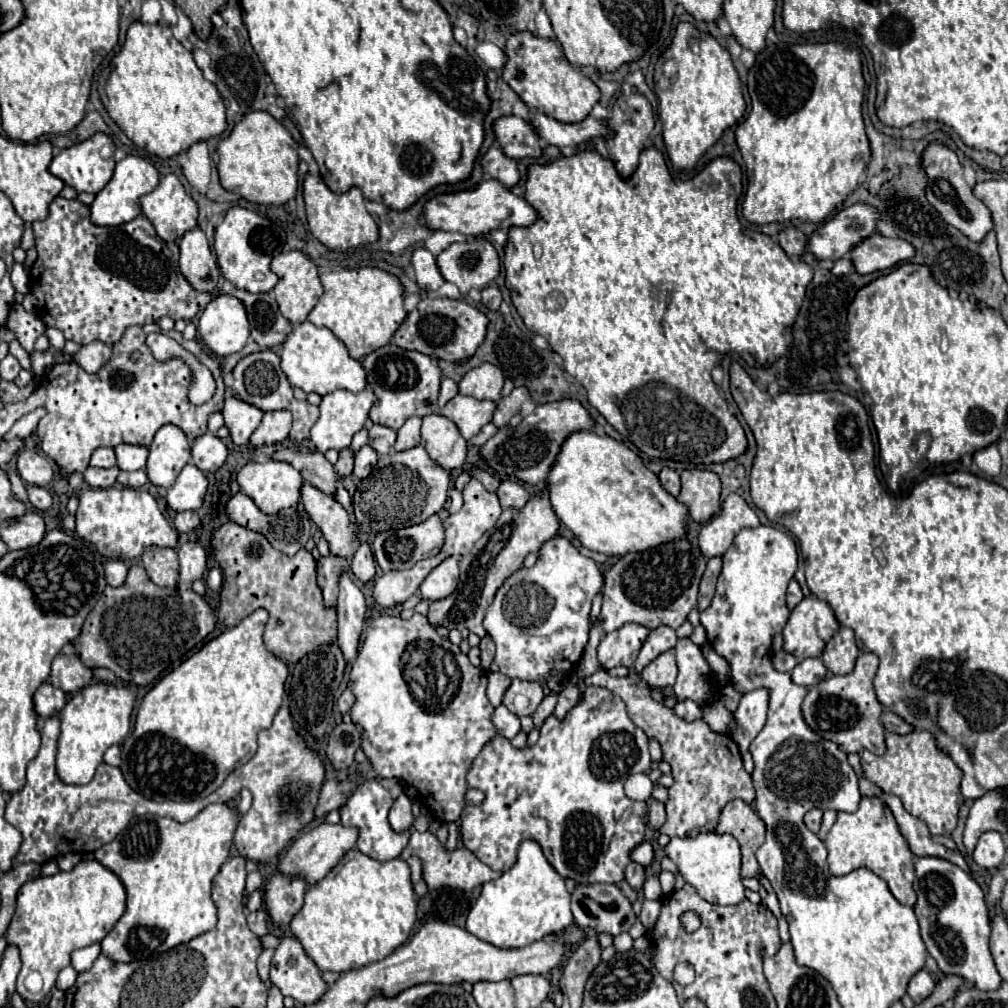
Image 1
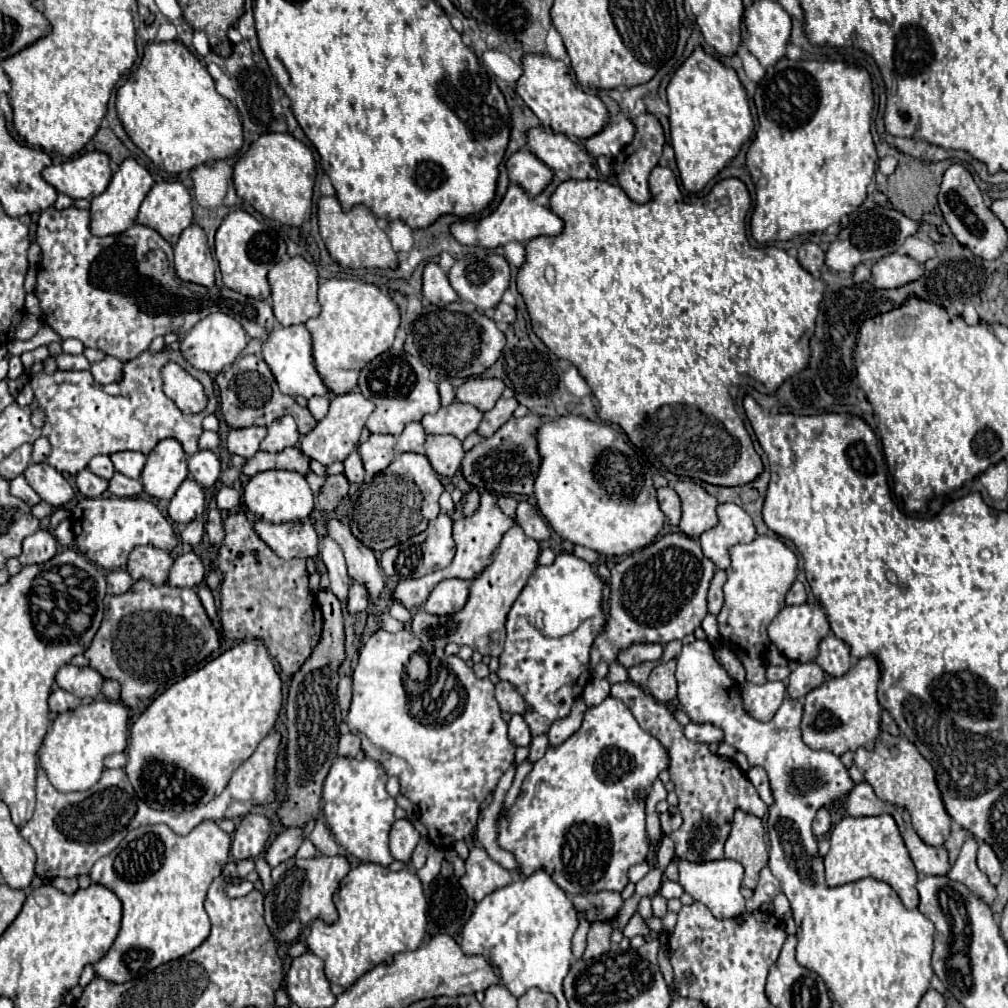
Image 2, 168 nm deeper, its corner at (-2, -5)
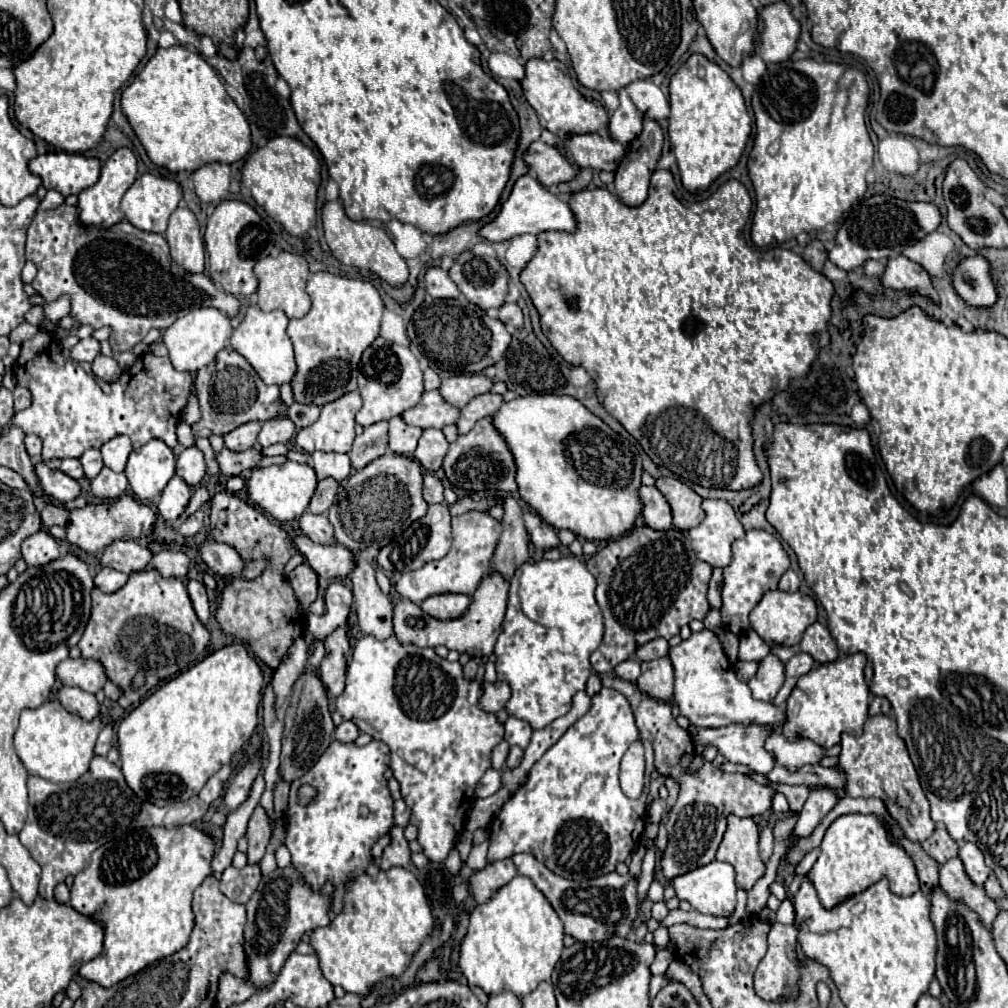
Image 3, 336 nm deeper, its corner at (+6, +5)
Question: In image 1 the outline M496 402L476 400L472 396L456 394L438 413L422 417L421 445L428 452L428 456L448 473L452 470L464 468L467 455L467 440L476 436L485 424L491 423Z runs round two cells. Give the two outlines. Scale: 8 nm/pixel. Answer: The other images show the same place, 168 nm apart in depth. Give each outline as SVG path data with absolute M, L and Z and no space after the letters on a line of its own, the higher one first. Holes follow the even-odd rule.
M458 393L442 409L438 409L438 414L449 418L462 437L470 440L485 424L491 423L495 410L496 402L476 400Z
M434 413L422 417L421 445L428 456L448 473L464 468L467 440L449 418Z

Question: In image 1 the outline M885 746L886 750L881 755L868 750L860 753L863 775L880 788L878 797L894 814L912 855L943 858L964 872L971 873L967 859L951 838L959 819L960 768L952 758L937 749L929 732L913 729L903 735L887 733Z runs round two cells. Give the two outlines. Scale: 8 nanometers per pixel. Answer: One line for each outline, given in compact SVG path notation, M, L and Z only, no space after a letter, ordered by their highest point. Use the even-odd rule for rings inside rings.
M915 730L908 734L887 733L885 735L886 750L884 754L877 755L868 750L860 753L863 775L880 788L884 793L896 795L902 801L904 809L927 824L932 835L951 836L956 829L959 819L959 803L961 771L952 758L937 749L929 732Z
M881 791L878 797L885 802L894 814L900 833L906 839L912 855L915 857L943 858L947 862L955 864L964 872L971 873L967 859L959 852L951 836L932 835L927 828L927 824L909 814L896 795Z

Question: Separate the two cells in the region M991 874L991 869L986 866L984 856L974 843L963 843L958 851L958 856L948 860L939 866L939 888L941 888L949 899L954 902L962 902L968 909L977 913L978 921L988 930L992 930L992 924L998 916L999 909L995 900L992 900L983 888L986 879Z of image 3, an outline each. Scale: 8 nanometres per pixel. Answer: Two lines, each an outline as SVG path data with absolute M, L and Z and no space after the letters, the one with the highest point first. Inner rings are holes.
M969 842L961 844L957 857L962 861L969 881L974 885L984 886L986 879L991 874L991 869L986 866L984 856L978 846Z
M953 857L939 866L939 888L950 900L962 902L968 909L977 913L978 921L981 921L986 929L992 930L992 924L999 912L997 904L986 895L983 886L974 885L969 881L959 857Z

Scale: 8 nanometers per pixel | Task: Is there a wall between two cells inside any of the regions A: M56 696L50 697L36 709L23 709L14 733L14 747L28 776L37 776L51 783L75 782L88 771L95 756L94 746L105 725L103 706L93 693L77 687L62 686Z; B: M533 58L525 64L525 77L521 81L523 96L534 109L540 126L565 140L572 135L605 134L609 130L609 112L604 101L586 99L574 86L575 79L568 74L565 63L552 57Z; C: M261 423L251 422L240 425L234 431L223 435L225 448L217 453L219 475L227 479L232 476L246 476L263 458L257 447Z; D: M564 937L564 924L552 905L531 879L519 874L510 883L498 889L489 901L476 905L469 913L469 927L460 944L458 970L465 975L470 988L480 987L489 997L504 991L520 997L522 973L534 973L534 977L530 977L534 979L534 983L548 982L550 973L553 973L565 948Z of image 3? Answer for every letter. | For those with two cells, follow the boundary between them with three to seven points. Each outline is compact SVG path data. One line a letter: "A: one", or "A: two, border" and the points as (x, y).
A: two, border (55, 696), (64, 708), (85, 720), (91, 720), (96, 716), (102, 715)
B: one
C: two, border (256, 447), (242, 451), (225, 448)
D: one

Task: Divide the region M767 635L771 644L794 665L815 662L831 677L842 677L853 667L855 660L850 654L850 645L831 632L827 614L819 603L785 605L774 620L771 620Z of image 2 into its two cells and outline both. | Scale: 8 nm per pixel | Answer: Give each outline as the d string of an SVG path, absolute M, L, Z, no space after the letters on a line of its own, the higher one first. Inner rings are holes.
M808 602L795 606L785 605L774 620L771 620L770 626L767 628L771 644L774 644L778 651L794 665L816 662L820 651L818 646L820 646L822 639L831 633L827 614L821 604Z
M833 633L822 639L816 657L816 662L827 676L842 677L853 667L854 659L850 654L850 645L842 639L838 639Z

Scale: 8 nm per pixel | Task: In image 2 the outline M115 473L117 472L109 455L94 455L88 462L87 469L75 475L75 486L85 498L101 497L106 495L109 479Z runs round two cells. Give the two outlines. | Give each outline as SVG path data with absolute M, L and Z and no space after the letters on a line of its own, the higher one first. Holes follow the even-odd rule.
M103 454L94 455L91 461L88 462L87 469L90 469L92 473L95 473L98 477L102 477L102 479L106 480L112 479L115 473L117 473L109 455Z
M83 469L75 475L76 488L85 498L96 498L106 495L109 480L98 477L90 469Z

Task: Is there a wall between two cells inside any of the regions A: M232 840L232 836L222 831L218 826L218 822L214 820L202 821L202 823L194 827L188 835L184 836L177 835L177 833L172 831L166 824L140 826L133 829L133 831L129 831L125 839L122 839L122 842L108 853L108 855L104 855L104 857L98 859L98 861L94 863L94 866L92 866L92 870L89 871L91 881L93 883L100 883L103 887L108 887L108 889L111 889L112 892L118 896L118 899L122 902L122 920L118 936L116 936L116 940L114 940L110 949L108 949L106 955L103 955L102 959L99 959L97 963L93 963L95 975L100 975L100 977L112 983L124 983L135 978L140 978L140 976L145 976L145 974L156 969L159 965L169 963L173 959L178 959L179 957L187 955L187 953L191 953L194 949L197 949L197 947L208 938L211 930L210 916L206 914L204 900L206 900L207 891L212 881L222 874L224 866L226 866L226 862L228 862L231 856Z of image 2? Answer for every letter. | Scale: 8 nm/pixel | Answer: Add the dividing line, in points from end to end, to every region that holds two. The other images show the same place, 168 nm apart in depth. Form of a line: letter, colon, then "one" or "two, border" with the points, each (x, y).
A: one

